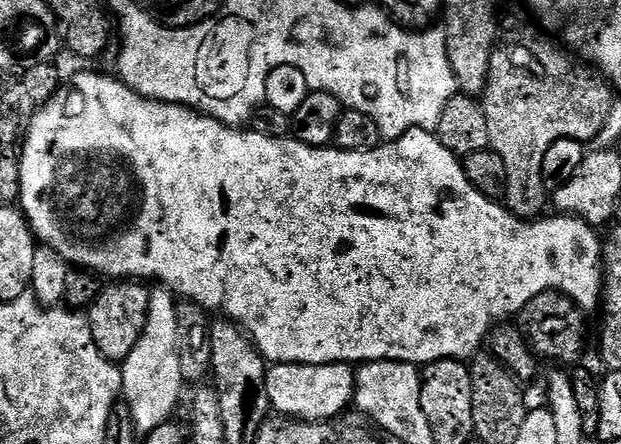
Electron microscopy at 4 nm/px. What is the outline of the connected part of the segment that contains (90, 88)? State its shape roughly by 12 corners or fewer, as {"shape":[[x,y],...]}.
{"shape":[[79,72],[40,245],[271,364],[466,361],[604,241],[368,152]]}

